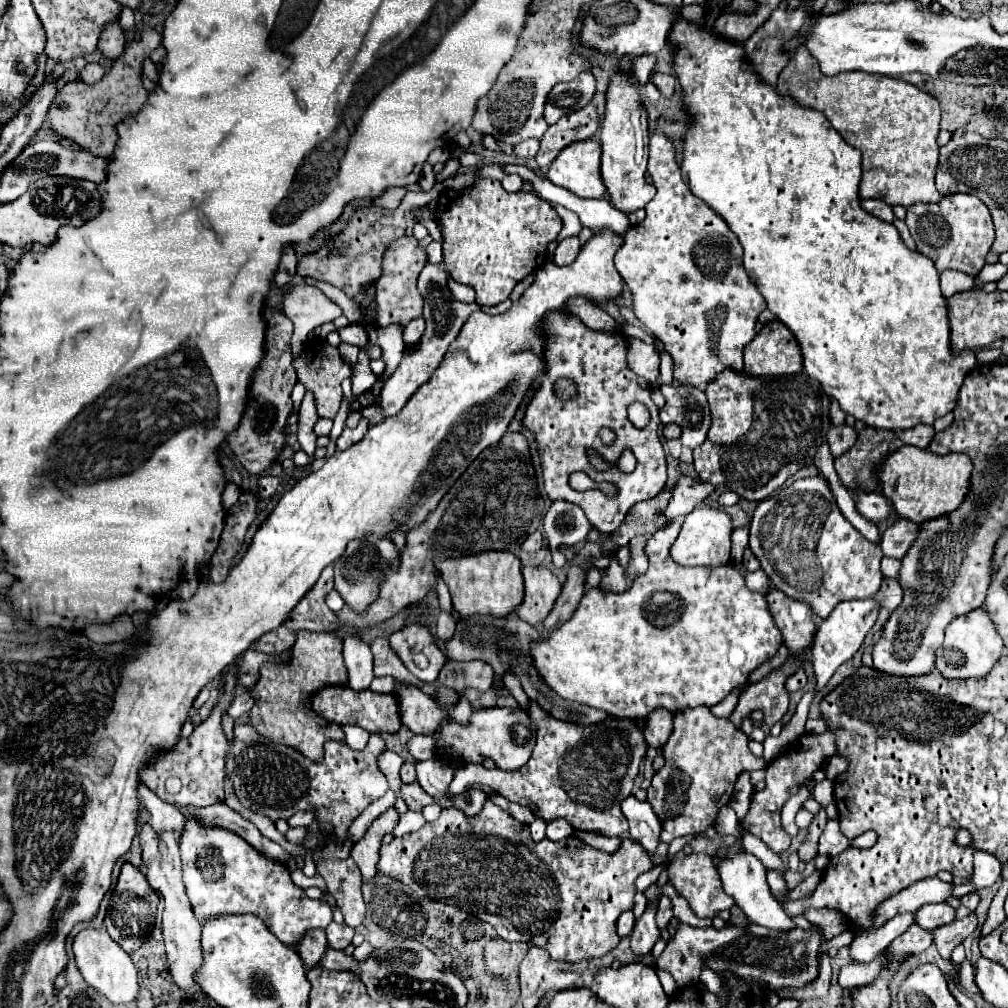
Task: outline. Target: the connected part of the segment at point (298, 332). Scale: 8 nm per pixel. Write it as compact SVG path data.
M298 283L284 295L284 315L294 323L292 355L300 355L304 351L308 333L326 321L334 321L342 315L342 311L320 289Z

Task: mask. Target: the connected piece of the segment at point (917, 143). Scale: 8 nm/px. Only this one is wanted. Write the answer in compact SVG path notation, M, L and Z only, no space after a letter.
M800 47L790 63L782 69L776 85L778 93L794 99L798 105L808 109L816 109L824 113L830 125L840 133L840 137L862 151L862 181L860 181L860 199L882 199L890 207L902 205L910 207L914 203L938 203L940 193L934 185L934 175L938 167L938 123L940 123L940 107L938 101L920 91L918 87L884 75L870 75L862 71L840 73L836 77L826 77L818 71L818 65L812 61L810 53Z

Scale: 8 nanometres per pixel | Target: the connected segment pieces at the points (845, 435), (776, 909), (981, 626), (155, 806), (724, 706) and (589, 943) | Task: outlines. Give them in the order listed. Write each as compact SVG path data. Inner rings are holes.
M848 425L842 427L832 427L828 431L828 445L832 457L840 457L844 451L848 451L856 443L856 431Z
M738 837L736 845L720 855L722 861L718 865L718 873L720 873L720 879L722 879L724 891L736 901L736 905L746 913L746 917L752 923L768 927L768 929L776 929L776 931L794 929L796 927L794 921L788 915L784 915L784 909L782 909L780 901L772 895L772 891L770 891L770 887L766 883L766 869L764 869L764 865L754 855L740 853L738 851L740 847L742 847L742 843L740 843L740 837Z
M974 609L962 617L956 617L946 627L946 637L942 647L936 651L936 669L942 673L944 679L968 679L968 677L984 677L994 663L1002 657L1002 637L996 633L996 625L988 617L984 609Z
M140 785L140 797L144 807L150 811L150 825L156 829L156 833L164 833L164 829L172 829L178 837L182 835L184 821L180 809L172 809L172 805L158 799L144 785Z
M734 691L724 701L720 701L720 705L714 705L712 707L712 715L714 717L730 717L734 707L736 707L736 703L738 703L738 695L740 695L740 691Z
M486 801L484 809L474 817L468 817L460 811L442 811L436 821L426 823L422 829L394 837L390 845L382 845L378 861L380 873L402 881L420 897L442 903L446 899L464 897L462 903L452 905L490 923L504 941L534 943L536 947L546 949L552 959L570 963L602 957L620 943L620 937L616 933L616 919L620 913L632 909L636 891L634 879L650 867L650 855L642 849L640 843L634 843L632 839L622 839L620 849L610 855L588 847L576 835L558 843L534 843L528 827L512 819L492 801ZM460 837L464 837L464 851L460 851L462 847L458 845Z

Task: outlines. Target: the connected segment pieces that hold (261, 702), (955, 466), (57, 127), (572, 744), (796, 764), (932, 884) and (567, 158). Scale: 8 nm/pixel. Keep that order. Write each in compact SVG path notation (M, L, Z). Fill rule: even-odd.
M300 631L292 649L290 665L266 661L260 669L260 681L254 685L252 695L256 703L250 713L254 729L274 741L304 753L310 761L322 761L326 741L344 741L344 731L338 723L328 723L312 707L312 697L328 685L346 685L348 673L342 659L342 641L334 633Z
M902 445L894 453L890 453L890 457L886 457L886 461L880 465L878 477L882 481L882 493L894 505L896 513L904 519L910 519L910 521L922 525L924 521L948 515L954 509L958 509L960 501L964 501L964 497L968 495L968 489L972 485L972 461L964 453L950 453L950 455L940 457L928 449L924 451L924 449L916 449L912 445Z
M142 31L138 41L126 41L124 53L112 61L110 73L106 73L98 83L84 83L80 79L66 83L54 97L46 121L50 129L78 145L80 149L92 153L94 157L110 157L114 143L118 139L114 125L126 115L136 113L146 103L148 91L140 83L142 61L160 45L160 35L156 31Z
M530 703L530 719L534 721L538 729L538 741L536 741L530 761L524 767L516 771L504 771L504 769L484 769L482 765L470 763L454 773L450 791L454 795L460 795L464 793L466 787L488 785L494 793L506 797L508 801L530 807L530 811L536 817L544 819L546 823L562 817L576 831L590 831L590 833L598 833L604 837L624 837L628 831L628 823L620 811L620 801L632 793L632 785L638 775L640 761L646 753L646 741L644 741L642 731L636 727L636 723L612 717L610 721L604 721L592 727L578 727L572 723L556 721L554 717L544 713L536 703Z
M826 729L820 735L802 733L782 755L778 755L768 767L766 767L766 787L762 791L756 791L752 795L750 811L742 819L742 827L750 831L752 835L760 837L774 853L786 851L790 847L790 835L784 831L780 823L780 809L790 797L790 789L794 785L804 785L806 779L812 779L812 773L822 769L824 761L836 755L836 737L832 737L832 731Z
M928 877L924 881L918 881L916 885L910 885L908 889L880 903L876 911L874 927L876 929L882 927L896 913L912 913L926 903L944 903L948 897L952 897L952 883L944 883L938 877Z
M586 139L570 143L550 165L546 177L578 197L604 197L606 187L600 175L600 141Z

